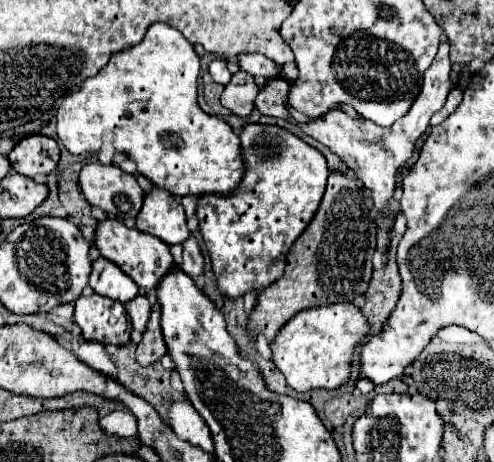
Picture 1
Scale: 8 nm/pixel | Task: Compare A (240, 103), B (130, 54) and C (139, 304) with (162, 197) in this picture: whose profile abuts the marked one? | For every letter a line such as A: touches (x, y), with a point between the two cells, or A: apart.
A: apart
B: touches (166, 190)
C: apart

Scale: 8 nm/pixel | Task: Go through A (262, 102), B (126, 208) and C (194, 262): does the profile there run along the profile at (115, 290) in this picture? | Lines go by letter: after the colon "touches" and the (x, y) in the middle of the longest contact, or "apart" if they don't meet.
A: apart
B: apart
C: apart

